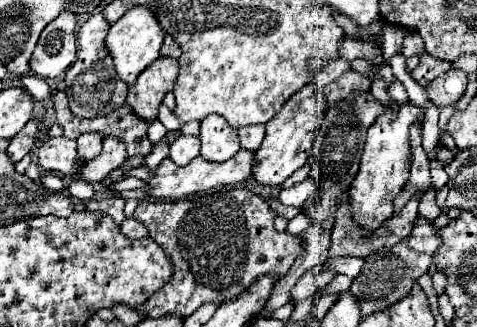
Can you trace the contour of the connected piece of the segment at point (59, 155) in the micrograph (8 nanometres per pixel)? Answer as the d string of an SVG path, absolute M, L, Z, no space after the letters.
M51 137L39 149L39 165L45 171L55 171L61 175L77 175L85 161L77 155L77 143L67 137Z

